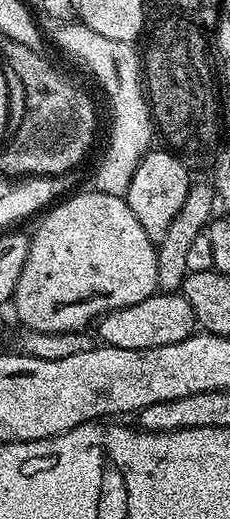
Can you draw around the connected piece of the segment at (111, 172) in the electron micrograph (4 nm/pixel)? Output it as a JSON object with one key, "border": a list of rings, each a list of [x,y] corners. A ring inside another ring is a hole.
{"border":[[[68,20],[61,26],[64,27],[56,34],[57,44],[70,57],[88,65],[89,72],[100,81],[100,86],[112,105],[112,135],[108,138],[108,151],[96,170],[95,189],[104,194],[127,195],[134,168],[138,168],[138,164],[153,145],[152,134],[154,138],[152,111],[148,109],[148,99],[142,81],[141,55],[133,43],[110,40],[79,20]]]}

